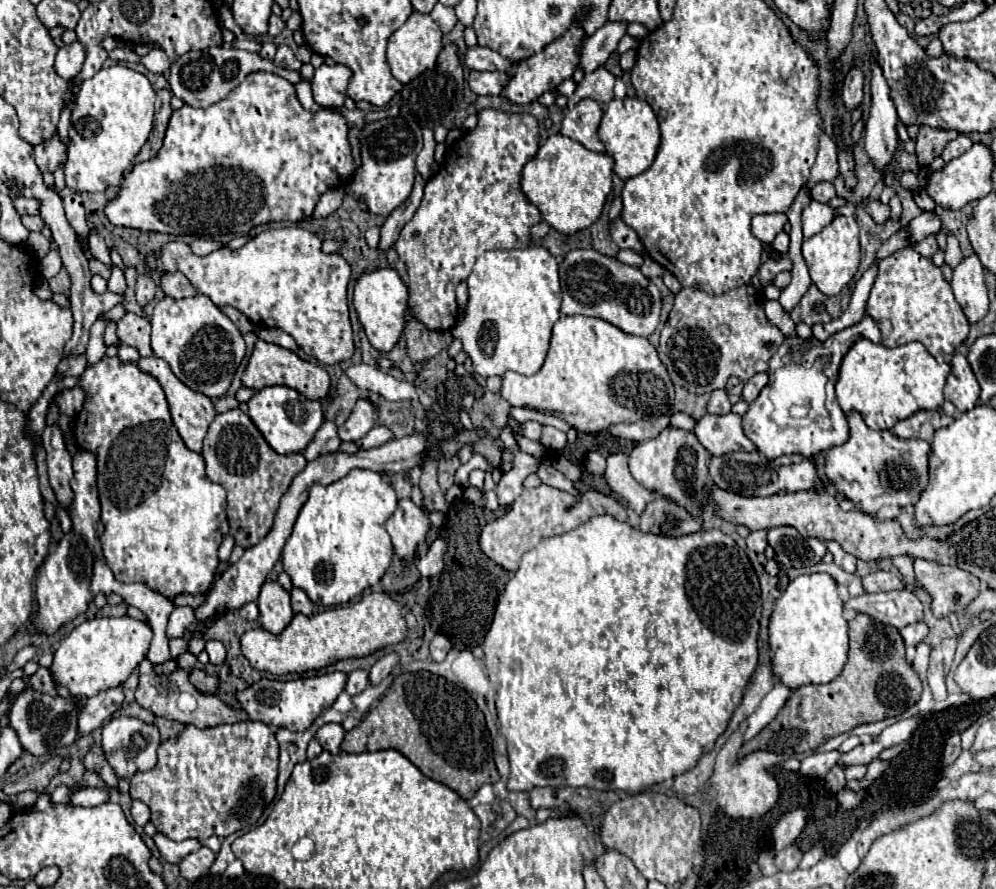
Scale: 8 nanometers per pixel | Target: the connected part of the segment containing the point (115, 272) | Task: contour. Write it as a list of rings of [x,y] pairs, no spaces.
[[[114,265],[114,269],[112,269],[112,275],[110,275],[110,279],[108,279],[108,291],[112,291],[112,293],[118,293],[118,295],[124,295],[124,291],[126,291],[126,281],[124,281],[124,273]]]

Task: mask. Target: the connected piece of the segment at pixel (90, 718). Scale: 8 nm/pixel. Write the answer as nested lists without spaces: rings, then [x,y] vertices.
[[[112,687],[108,691],[100,691],[100,695],[86,701],[86,709],[78,719],[78,731],[80,735],[88,735],[94,729],[102,727],[106,719],[112,717],[116,709],[124,703],[124,687]]]

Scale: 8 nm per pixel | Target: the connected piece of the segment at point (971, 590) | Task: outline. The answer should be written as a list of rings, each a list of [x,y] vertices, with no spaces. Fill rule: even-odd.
[[[914,559],[914,573],[918,583],[928,591],[928,595],[932,597],[932,613],[936,617],[946,617],[952,611],[960,611],[966,605],[970,605],[970,601],[978,595],[980,591],[980,579],[976,579],[972,573],[966,573],[960,567],[952,567],[952,565],[942,565],[936,563],[932,559]]]

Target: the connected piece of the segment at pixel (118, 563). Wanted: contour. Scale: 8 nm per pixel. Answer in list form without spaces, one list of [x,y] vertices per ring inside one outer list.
[[[102,357],[100,363],[96,363],[94,367],[88,367],[84,371],[84,375],[80,377],[80,387],[86,393],[86,403],[84,409],[76,415],[74,419],[74,435],[76,435],[76,443],[80,449],[88,449],[92,453],[96,453],[98,457],[98,489],[100,489],[100,505],[102,505],[102,523],[104,523],[104,533],[100,537],[102,543],[102,551],[106,557],[108,567],[112,569],[114,577],[122,583],[144,583],[148,589],[152,589],[154,593],[160,593],[168,599],[174,599],[180,593],[190,593],[190,595],[202,595],[208,591],[208,587],[214,583],[216,579],[216,569],[218,569],[218,547],[222,543],[222,533],[220,533],[220,523],[226,517],[226,491],[224,487],[220,487],[218,483],[212,483],[206,473],[204,473],[204,459],[200,453],[190,451],[184,441],[180,439],[172,419],[170,419],[170,411],[168,411],[168,403],[166,403],[166,395],[160,387],[160,383],[148,375],[142,373],[136,363],[126,363],[122,365],[118,361],[118,357]]]

